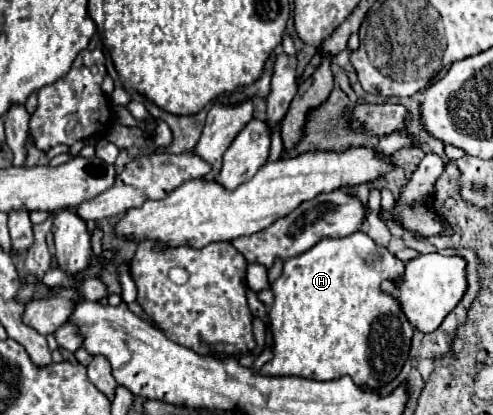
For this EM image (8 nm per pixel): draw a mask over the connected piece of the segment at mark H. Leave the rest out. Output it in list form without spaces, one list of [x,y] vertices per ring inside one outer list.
[[[362,231],[344,239],[322,239],[310,251],[286,259],[282,275],[272,285],[274,303],[268,311],[274,333],[274,357],[262,365],[260,375],[292,375],[314,381],[348,375],[364,391],[380,391],[386,383],[394,381],[408,359],[414,327],[404,317],[396,299],[380,291],[380,283],[384,279],[398,279],[402,271],[404,263],[388,249],[380,249]]]

